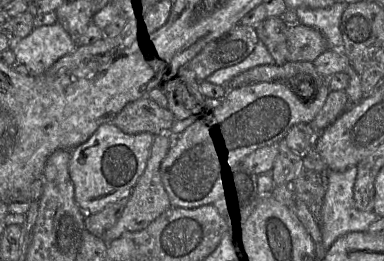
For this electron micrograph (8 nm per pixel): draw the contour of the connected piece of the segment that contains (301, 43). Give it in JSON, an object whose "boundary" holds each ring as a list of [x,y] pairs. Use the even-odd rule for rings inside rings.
{"boundary":[[[302,24],[288,25],[286,30],[288,61],[312,62],[329,49],[325,37],[316,29]]]}

